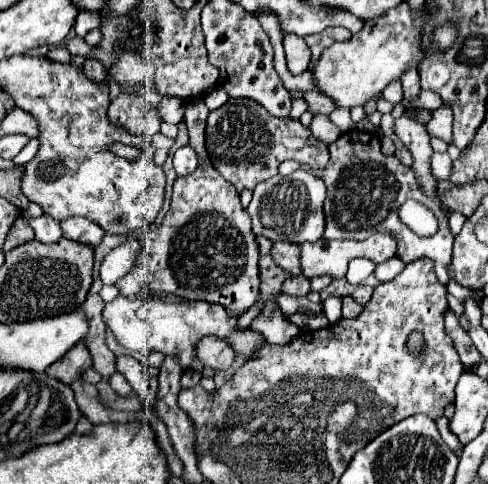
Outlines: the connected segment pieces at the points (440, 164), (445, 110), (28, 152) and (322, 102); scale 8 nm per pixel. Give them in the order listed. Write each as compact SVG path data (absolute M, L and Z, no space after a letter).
M434 153L432 159L430 159L430 167L432 167L432 173L436 175L438 181L450 179L450 173L452 173L452 159L448 157L448 153Z
M442 105L438 111L432 113L432 119L428 123L428 135L452 145L452 109L448 105Z
M30 138L28 144L22 149L22 151L13 159L16 165L24 165L33 159L39 150L39 140Z
M306 91L304 93L304 101L308 105L308 111L312 115L328 115L330 111L334 111L336 107L332 105L332 99L320 95L318 91Z

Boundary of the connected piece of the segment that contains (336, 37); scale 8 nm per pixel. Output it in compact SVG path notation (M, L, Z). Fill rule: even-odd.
M328 27L328 29L324 29L318 35L304 37L308 47L310 47L310 51L312 51L312 65L318 61L318 57L322 55L322 51L326 47L330 47L336 41L348 41L350 37L352 37L352 33L348 29L344 29L344 27Z

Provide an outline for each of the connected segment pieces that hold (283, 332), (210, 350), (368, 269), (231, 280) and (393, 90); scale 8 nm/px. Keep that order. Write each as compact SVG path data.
M270 299L270 303L266 303L262 313L250 323L248 329L264 333L264 339L270 345L286 345L300 333L300 329L296 325L288 323L282 317L282 311L278 309L274 299Z
M214 335L204 337L204 339L200 339L200 343L196 343L196 357L204 365L210 365L214 369L230 367L234 363L232 347L228 347L228 343L224 343L222 339L216 339Z
M365 258L352 259L348 265L346 279L351 284L357 284L357 280L363 280L373 273L376 265Z
M200 99L198 103L190 103L186 107L186 127L190 133L190 147L196 151L200 163L192 175L178 177L174 181L174 191L172 191L172 203L170 209L160 223L160 227L152 233L152 237L142 237L144 241L144 251L138 257L134 269L116 283L120 295L124 297L134 297L140 291L148 293L166 293L174 295L180 299L188 301L208 301L208 303L220 303L220 307L228 309L232 317L238 317L246 313L258 299L258 243L254 241L254 233L250 229L250 217L240 205L240 195L228 183L210 163L206 147L204 147L204 129L206 129L206 117L208 117L208 107Z
M396 81L396 83L388 83L388 87L382 91L382 97L386 99L386 101L390 101L390 103L400 103L402 101L402 85L400 85L400 81Z

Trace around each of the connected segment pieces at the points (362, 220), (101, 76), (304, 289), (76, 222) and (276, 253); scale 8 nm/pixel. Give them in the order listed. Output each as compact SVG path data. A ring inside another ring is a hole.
M360 129L344 133L338 141L328 146L330 161L324 169L316 171L320 179L326 183L326 199L324 211L326 211L326 239L356 239L356 231L360 227L370 227L370 221L378 221L374 225L376 231L388 231L394 235L398 247L396 257L400 257L404 263L412 263L418 257L430 257L436 261L436 273L442 283L448 283L446 267L452 259L452 243L454 237L448 229L448 219L444 211L440 211L440 203L436 199L428 199L420 191L420 183L416 183L416 175L410 167L402 165L396 155L384 155L380 151L380 139L374 133L364 133ZM406 199L414 199L430 207L438 217L438 231L432 237L418 237L412 233L404 223L398 219L398 207ZM358 227L358 229L356 229Z
M86 59L82 71L84 71L84 73L88 75L88 79L92 79L94 83L106 83L106 81L108 81L106 69L104 69L98 61L94 61L94 59Z
M288 277L282 285L282 293L292 297L304 297L310 293L310 281L306 277Z
M68 217L66 221L60 223L60 227L62 227L66 239L84 243L90 247L96 247L104 237L104 229L100 229L90 219L82 219L82 217Z
M274 241L270 255L272 255L274 263L278 263L278 267L288 269L290 275L300 275L300 269L298 269L298 259L300 259L298 245L284 243L284 241Z

